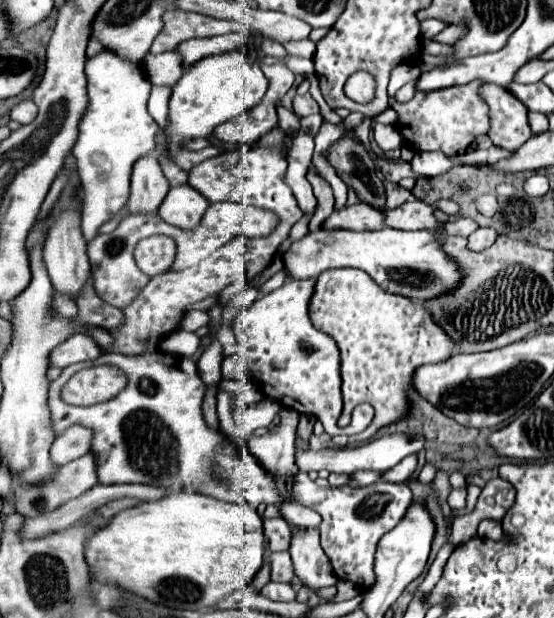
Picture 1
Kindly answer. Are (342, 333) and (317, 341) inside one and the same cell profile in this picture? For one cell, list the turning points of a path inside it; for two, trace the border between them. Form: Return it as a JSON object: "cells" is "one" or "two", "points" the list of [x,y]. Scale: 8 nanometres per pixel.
{"cells":"two","points":[[316,279],[313,298],[310,302],[310,316],[313,325],[317,329],[331,335],[340,349],[343,402],[340,418]]}

